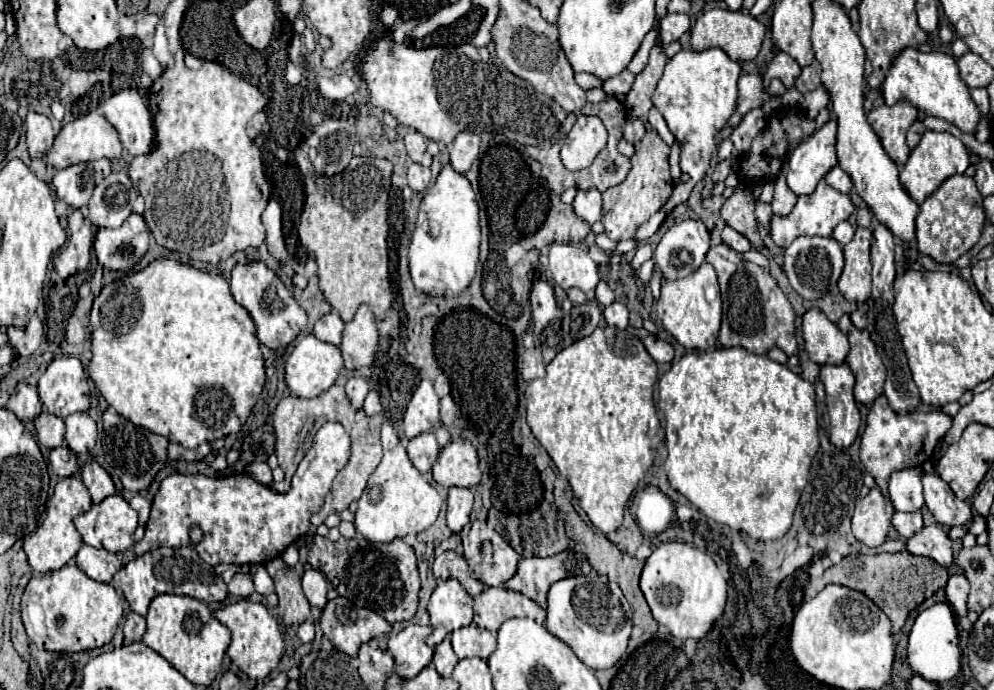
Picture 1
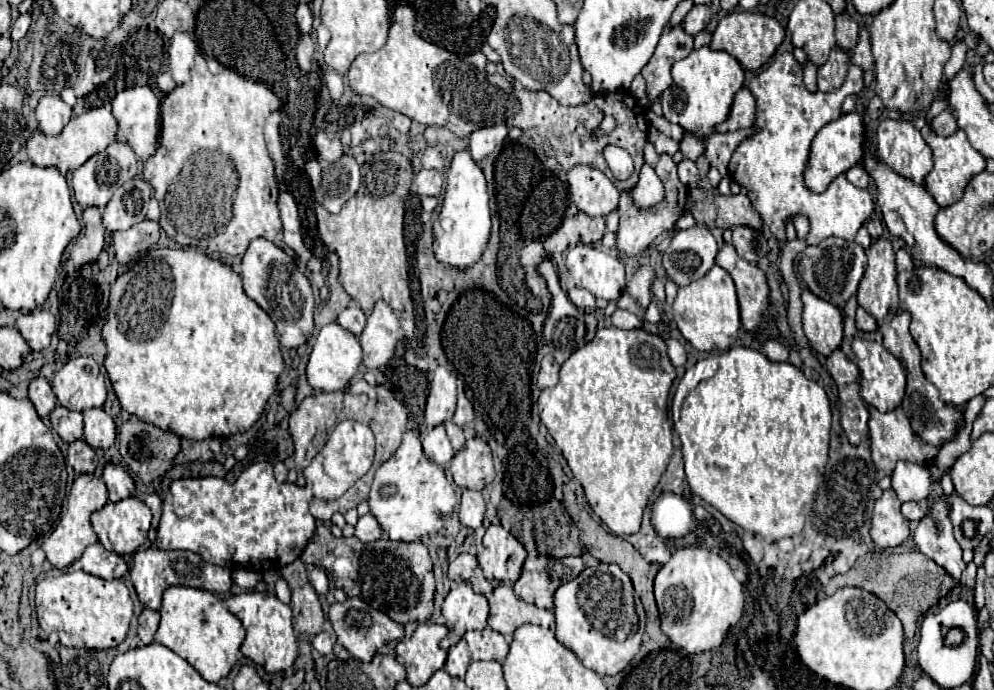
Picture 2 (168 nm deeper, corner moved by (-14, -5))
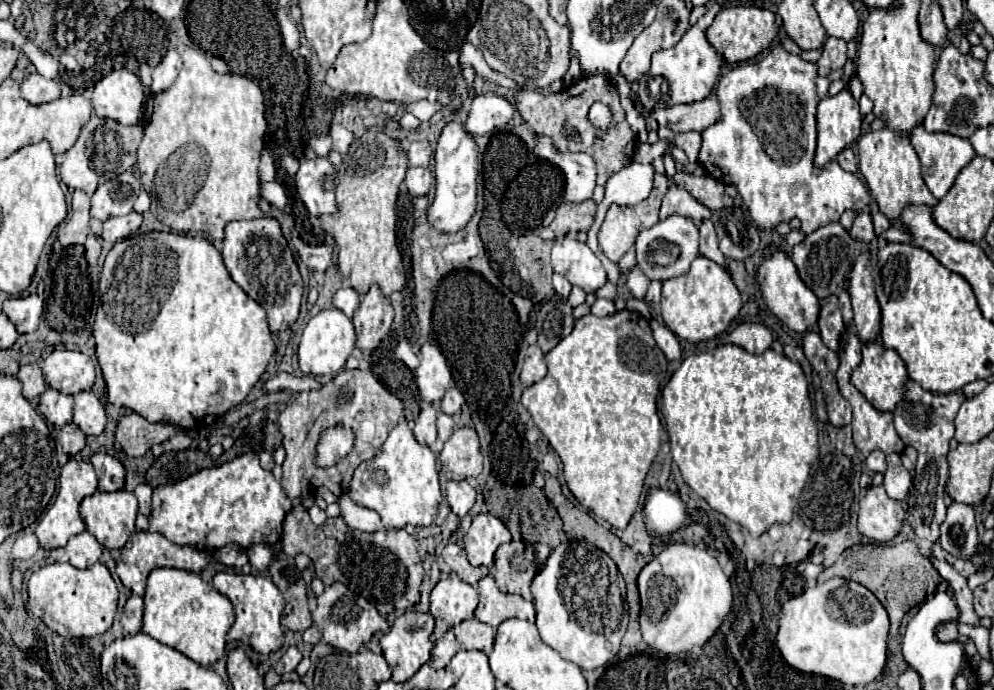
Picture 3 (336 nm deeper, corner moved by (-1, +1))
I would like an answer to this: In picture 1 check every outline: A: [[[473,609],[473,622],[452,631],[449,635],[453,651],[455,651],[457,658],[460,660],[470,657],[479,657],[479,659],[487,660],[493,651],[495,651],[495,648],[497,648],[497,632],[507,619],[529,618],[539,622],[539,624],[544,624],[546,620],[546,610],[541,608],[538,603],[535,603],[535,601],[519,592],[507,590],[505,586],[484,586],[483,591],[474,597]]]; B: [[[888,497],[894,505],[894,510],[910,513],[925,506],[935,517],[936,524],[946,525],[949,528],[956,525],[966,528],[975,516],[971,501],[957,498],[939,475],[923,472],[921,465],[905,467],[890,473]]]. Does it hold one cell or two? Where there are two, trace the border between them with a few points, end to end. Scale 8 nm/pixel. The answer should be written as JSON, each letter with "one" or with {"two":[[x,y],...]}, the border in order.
{"A":{"two":[[473,622],[485,628],[496,634]]},"B":{"two":[[922,471],[920,481],[924,505]]}}

